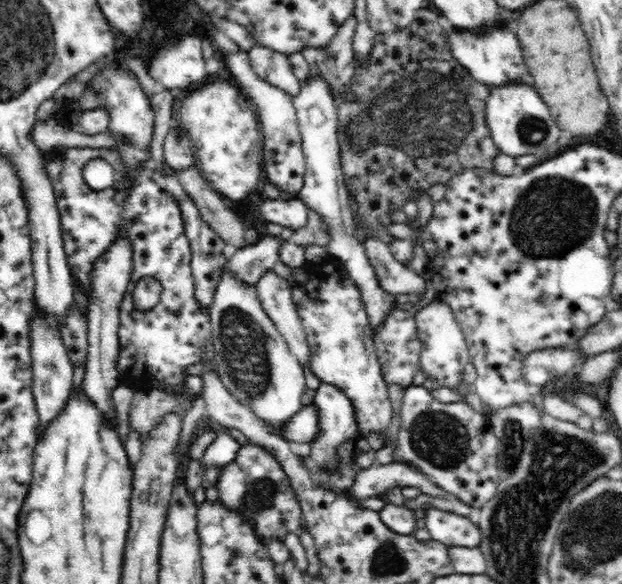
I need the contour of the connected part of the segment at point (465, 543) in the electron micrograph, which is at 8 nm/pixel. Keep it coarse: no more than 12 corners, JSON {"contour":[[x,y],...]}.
{"contour":[[424,510],[429,536],[447,546],[476,548],[481,531],[458,514]]}

